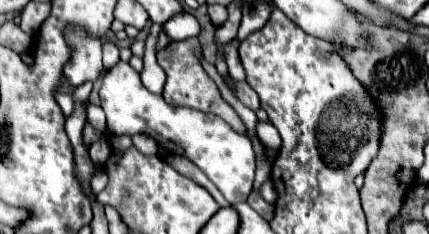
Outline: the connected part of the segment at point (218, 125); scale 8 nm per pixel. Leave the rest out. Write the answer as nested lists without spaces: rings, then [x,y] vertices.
[[[124,61],[116,63],[116,67],[112,67],[104,75],[100,101],[106,113],[108,129],[114,135],[146,133],[156,139],[156,143],[162,143],[166,149],[170,149],[170,153],[184,155],[192,163],[196,163],[220,189],[230,205],[248,199],[254,181],[254,147],[246,135],[236,133],[224,119],[210,113],[198,113],[196,109],[166,103],[162,95],[150,93],[142,85],[140,75]]]

